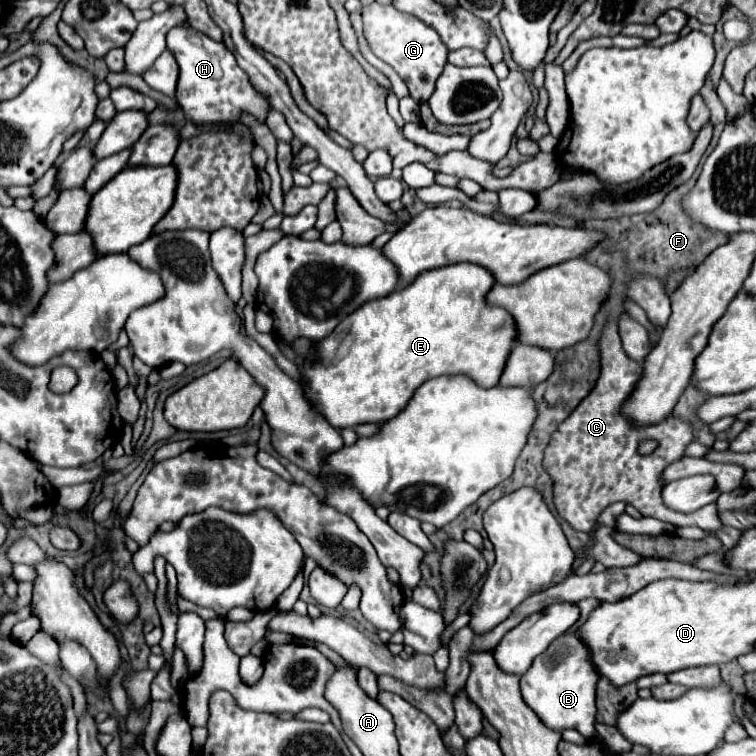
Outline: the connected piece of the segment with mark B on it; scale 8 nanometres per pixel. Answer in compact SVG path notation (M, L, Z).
M577 633L557 637L543 655L535 657L529 671L521 677L521 693L525 703L541 717L541 721L555 729L577 729L585 739L599 739L595 731L595 687L599 673L591 661L587 645Z

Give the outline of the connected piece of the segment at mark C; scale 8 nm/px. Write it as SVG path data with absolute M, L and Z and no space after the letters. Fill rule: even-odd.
M613 321L607 323L599 347L601 377L583 403L579 403L579 407L551 435L551 441L545 449L543 467L553 477L553 495L559 515L567 519L573 529L589 533L595 525L595 519L607 505L623 501L633 505L643 517L655 517L677 527L697 525L701 529L721 529L723 523L717 515L715 503L709 503L693 513L679 513L663 503L661 475L667 465L685 457L685 449L693 441L693 429L689 423L683 423L673 415L651 427L631 425L631 421L621 413L621 407L627 401L627 395L631 395L635 389L635 383L639 383L643 365L625 355L617 325ZM647 437L659 441L659 449L647 457L641 457L637 453L637 445Z

